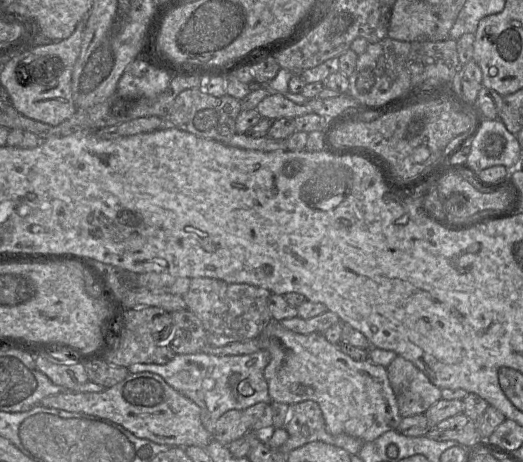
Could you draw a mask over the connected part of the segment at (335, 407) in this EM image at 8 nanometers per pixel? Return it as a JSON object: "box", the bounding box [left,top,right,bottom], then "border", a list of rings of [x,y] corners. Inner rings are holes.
{"box":[260,321,402,442],"border":[[[271,321],[261,334],[260,350],[266,349],[270,362],[264,369],[268,392],[272,402],[293,405],[302,401],[316,402],[323,414],[326,429],[333,436],[347,434],[371,442],[387,431],[394,430],[401,422],[402,416],[396,395],[391,387],[387,369],[370,360],[354,360],[330,343],[322,333],[299,334],[284,328],[279,321]]]}

